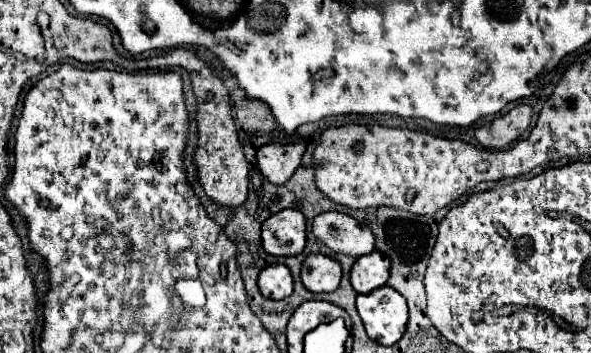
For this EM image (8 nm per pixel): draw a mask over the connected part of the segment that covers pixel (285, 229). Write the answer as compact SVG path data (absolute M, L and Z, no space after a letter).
M283 209L261 225L261 243L269 255L299 255L305 247L305 217L299 209Z

